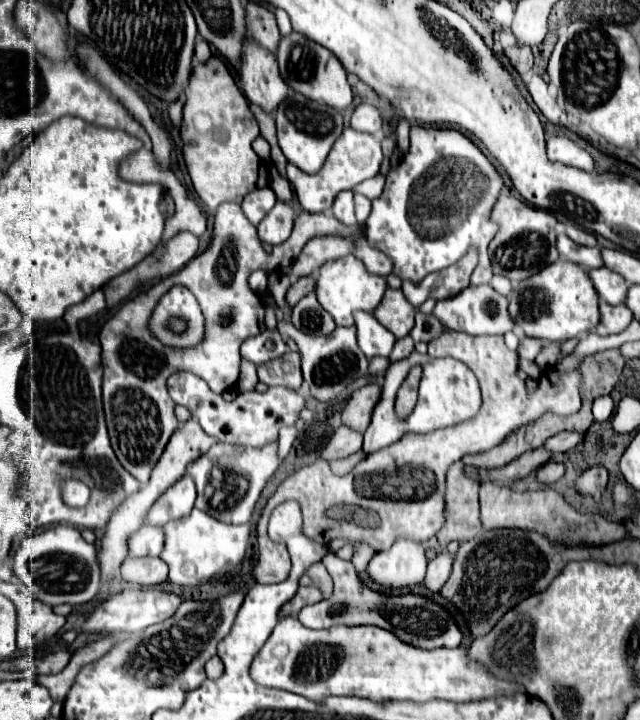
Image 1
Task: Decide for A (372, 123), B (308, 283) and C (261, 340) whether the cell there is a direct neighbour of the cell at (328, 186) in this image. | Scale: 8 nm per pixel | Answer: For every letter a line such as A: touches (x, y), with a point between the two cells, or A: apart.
A: touches (359, 130)
B: apart
C: apart

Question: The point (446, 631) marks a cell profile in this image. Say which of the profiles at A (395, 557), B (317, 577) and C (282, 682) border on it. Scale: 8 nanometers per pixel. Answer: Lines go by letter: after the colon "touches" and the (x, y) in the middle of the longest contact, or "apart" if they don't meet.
A: touches (399, 591)
B: touches (331, 578)
C: touches (376, 626)

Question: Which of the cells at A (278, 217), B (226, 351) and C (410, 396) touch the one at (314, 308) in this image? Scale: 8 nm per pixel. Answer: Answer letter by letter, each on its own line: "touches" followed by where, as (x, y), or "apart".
A: apart
B: apart
C: apart

